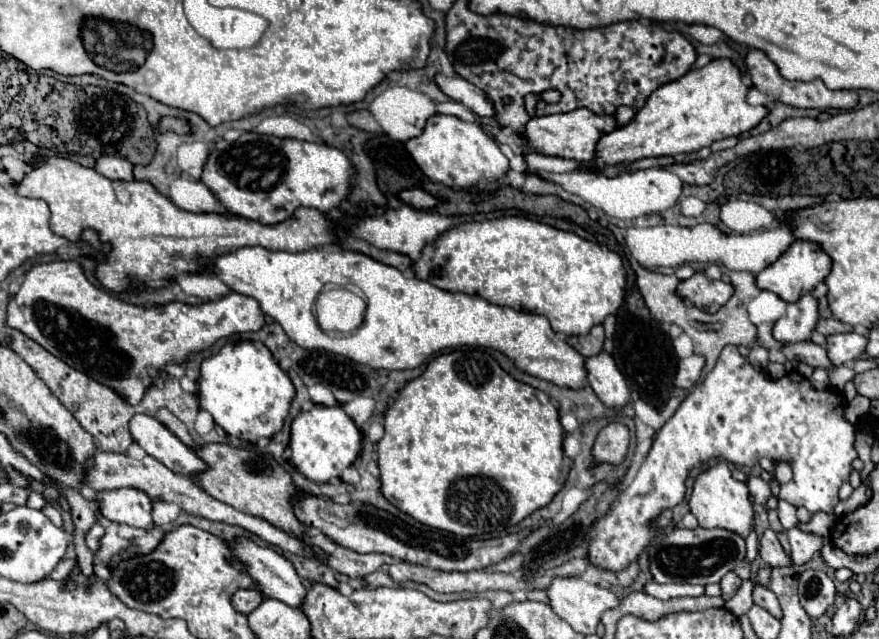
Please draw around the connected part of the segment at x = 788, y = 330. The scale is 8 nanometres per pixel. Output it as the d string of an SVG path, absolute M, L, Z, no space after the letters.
M804 295L796 303L788 303L786 315L776 321L774 337L782 343L810 341L810 335L818 323L818 299Z

